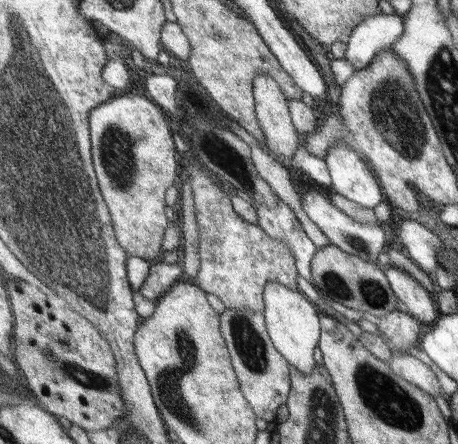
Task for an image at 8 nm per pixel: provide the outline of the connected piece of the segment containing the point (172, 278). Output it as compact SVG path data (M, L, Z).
M178 262L154 264L145 284L140 288L140 294L146 297L146 300L158 302L180 281L183 271L180 266L181 264L178 264Z

